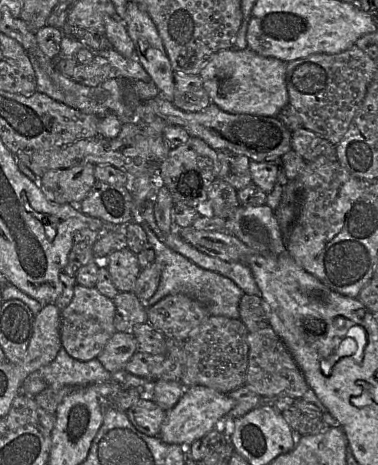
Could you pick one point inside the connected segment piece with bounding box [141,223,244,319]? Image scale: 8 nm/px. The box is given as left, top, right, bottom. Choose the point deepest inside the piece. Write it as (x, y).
(221, 295)

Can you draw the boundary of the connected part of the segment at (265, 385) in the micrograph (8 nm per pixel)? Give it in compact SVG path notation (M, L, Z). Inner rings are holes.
M270 326L256 332L249 332L247 343L249 356L245 384L262 397L284 395L297 400L301 399L308 391L309 385L290 351L276 332Z

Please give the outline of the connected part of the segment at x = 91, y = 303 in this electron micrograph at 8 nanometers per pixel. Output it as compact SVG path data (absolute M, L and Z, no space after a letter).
M76 284L71 302L60 313L62 348L72 358L80 361L96 359L116 332L114 317L115 305L113 300L102 295L95 287L89 288Z

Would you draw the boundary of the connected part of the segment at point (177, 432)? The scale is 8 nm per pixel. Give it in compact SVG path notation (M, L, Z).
M206 386L186 387L177 404L166 411L158 436L168 444L189 446L195 440L204 438L212 430L220 428L234 406L235 401L228 394Z

